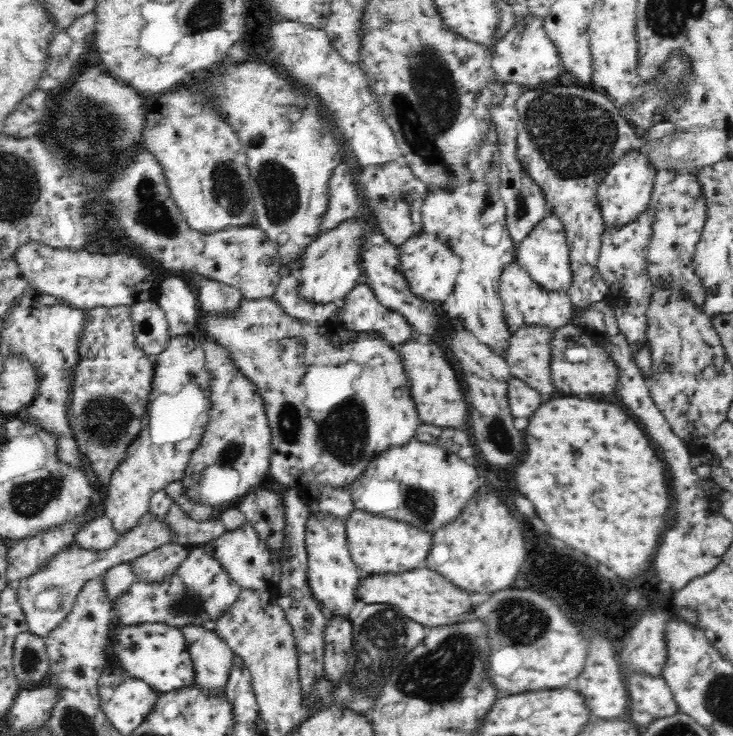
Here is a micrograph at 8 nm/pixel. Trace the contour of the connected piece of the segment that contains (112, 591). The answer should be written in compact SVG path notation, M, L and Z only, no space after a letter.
M122 563L109 568L100 579L112 613L115 605L120 601L120 596L124 596L128 589L139 581L130 563Z

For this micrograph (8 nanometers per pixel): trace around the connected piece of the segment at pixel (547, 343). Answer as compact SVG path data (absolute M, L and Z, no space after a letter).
M550 327L520 328L513 332L510 349L504 356L512 376L530 384L540 394L554 392L550 372L553 332Z

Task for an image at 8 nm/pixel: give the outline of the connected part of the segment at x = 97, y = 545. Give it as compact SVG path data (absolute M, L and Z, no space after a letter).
M102 512L76 534L75 545L82 550L103 553L118 542L120 535L112 521Z

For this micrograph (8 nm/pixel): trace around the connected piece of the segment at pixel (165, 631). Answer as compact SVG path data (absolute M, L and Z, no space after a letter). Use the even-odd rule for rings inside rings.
M163 622L115 626L109 642L109 658L120 659L134 678L142 679L161 693L196 685L194 663L180 627ZM116 638L116 640L114 640Z

